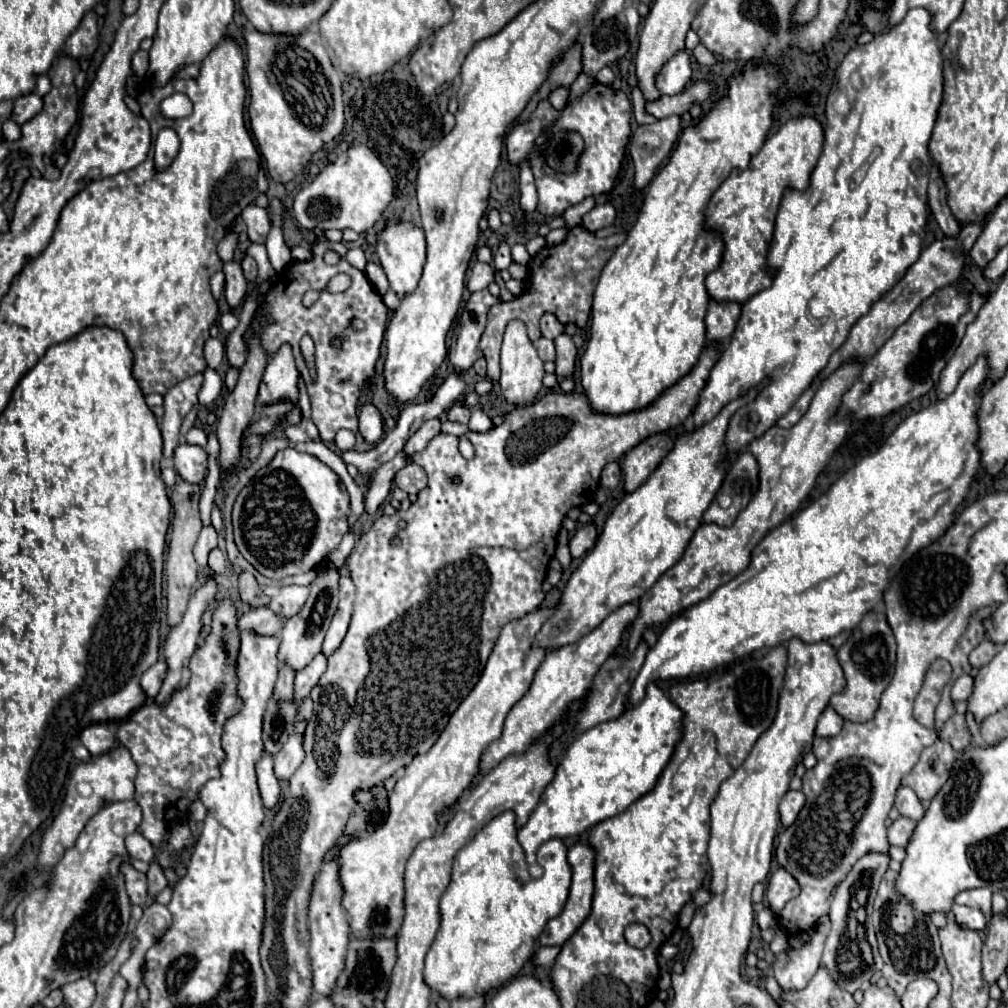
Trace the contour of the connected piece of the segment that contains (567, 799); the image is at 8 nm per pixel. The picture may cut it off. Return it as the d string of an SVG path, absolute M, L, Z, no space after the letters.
M651 683L637 707L627 709L615 721L601 723L581 733L567 747L565 755L557 763L553 781L545 787L537 807L529 815L529 821L517 833L533 879L543 875L541 867L535 863L539 845L549 839L581 835L603 819L623 813L635 799L655 787L663 767L681 739L681 717L683 713L679 707L675 707L671 699L667 699L663 691Z

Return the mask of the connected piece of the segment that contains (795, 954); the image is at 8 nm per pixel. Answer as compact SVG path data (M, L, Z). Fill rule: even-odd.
M825 915L815 925L815 931L807 943L803 943L799 949L787 947L773 959L773 975L783 989L803 989L811 981L819 969L823 943L829 935L829 929L831 923Z

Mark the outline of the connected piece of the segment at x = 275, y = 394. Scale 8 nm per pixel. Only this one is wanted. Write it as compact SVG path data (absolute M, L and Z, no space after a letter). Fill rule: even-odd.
M285 343L275 355L271 355L265 367L265 375L259 385L259 405L271 405L281 399L297 403L297 377L299 371L295 367L291 345Z

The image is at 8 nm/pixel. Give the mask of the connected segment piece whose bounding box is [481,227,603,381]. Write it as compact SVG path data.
M575 227L575 233L573 237L567 235L567 239L561 243L561 245L555 245L555 247L545 247L543 251L539 251L531 263L527 265L529 267L529 279L531 279L531 291L525 291L523 295L515 297L513 301L509 303L497 303L491 307L489 315L487 315L487 327L483 331L483 337L481 337L481 351L487 359L487 377L491 381L497 381L499 379L499 349L501 349L501 339L503 339L503 331L505 331L505 325L511 321L511 319L523 319L527 323L527 329L529 329L529 339L535 341L541 337L541 331L539 331L539 319L543 313L553 313L557 315L557 319L567 325L567 323L573 323L577 327L585 327L587 321L589 321L589 313L591 313L591 299L593 299L593 291L595 291L595 283L599 279L599 273L603 269L601 265L601 249L587 249L587 237L595 237L591 235L585 227Z

